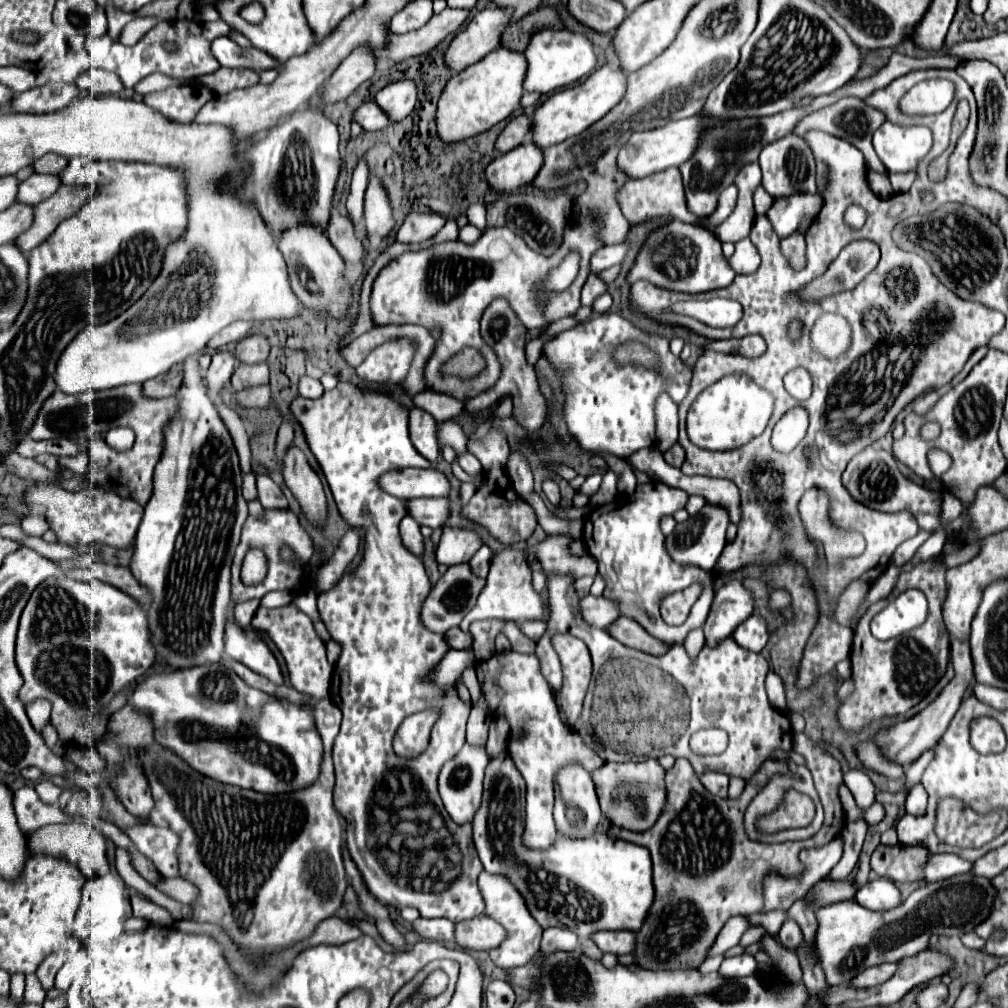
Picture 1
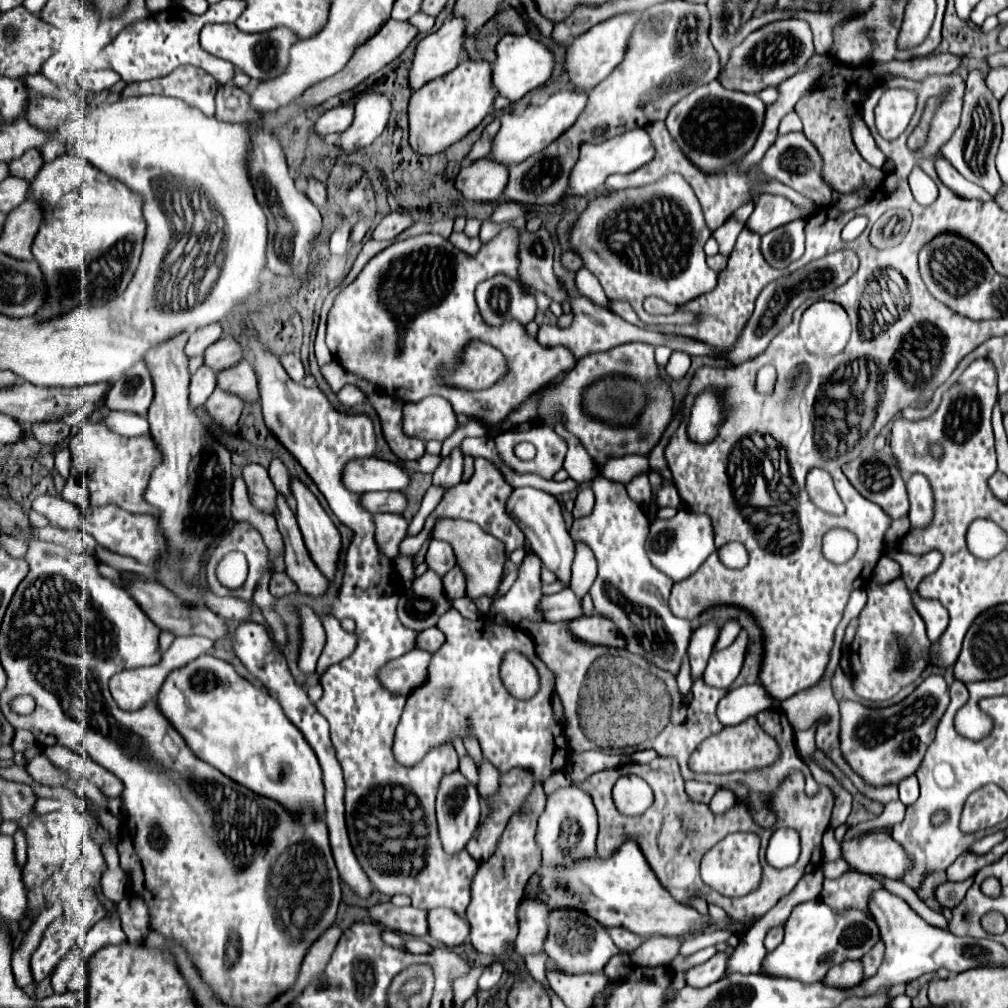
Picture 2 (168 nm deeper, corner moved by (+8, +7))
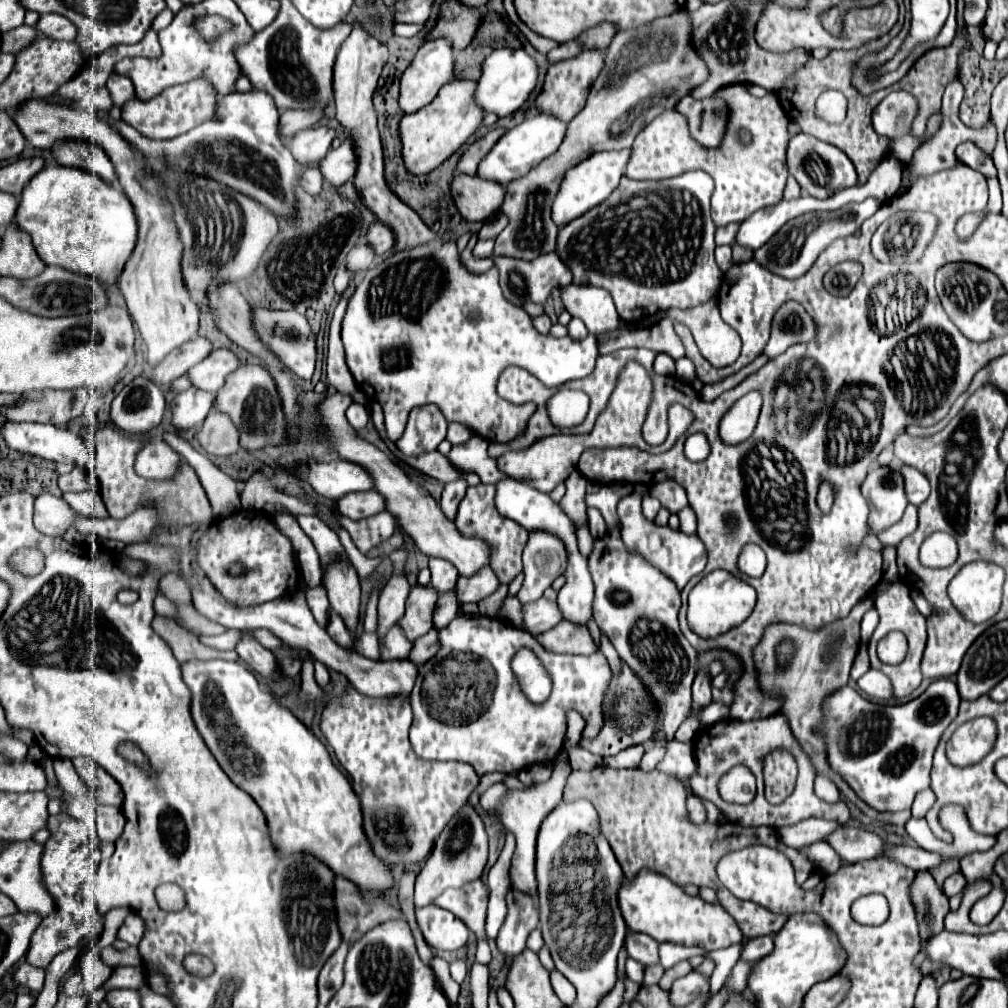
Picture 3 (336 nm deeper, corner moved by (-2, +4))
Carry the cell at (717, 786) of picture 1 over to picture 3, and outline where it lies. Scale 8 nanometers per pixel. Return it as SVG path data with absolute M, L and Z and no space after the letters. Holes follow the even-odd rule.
M688 796L688 800L686 800L686 808L688 808L690 822L694 822L694 824L702 824L702 822L706 820L706 810L704 810L702 802L700 802L696 796Z

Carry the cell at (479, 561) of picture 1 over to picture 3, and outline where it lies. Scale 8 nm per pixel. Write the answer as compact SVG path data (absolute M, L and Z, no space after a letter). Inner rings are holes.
M456 590L446 592L438 598L438 604L434 608L434 628L442 630L450 620L456 618L458 610L458 600L456 600Z

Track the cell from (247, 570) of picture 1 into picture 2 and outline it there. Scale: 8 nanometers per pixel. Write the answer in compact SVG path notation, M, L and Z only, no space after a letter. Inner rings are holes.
M236 523L220 541L214 550L211 549L206 561L206 579L208 585L212 587L212 591L220 597L238 597L244 601L252 599L252 591L262 575L262 567L266 563L266 545L259 531L256 531L250 523ZM238 551L246 556L250 571L248 571L248 579L244 581L242 587L238 589L230 589L224 587L216 577L215 569L222 558L230 552Z

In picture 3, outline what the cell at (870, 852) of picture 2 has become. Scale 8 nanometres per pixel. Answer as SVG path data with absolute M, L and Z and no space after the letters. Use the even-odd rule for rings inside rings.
M838 826L832 834L826 836L826 842L848 864L860 860L872 860L880 856L884 848L884 842L874 832L862 828L850 828L850 826Z

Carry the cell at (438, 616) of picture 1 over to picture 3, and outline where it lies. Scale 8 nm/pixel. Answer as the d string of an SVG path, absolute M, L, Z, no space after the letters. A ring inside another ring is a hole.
M414 586L410 590L410 596L406 600L406 612L396 622L406 632L406 638L410 642L432 630L432 610L436 600L438 600L438 592L432 586L428 588Z

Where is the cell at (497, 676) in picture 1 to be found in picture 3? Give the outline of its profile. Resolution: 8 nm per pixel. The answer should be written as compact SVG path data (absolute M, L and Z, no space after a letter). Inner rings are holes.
M474 616L468 620L454 618L446 628L438 632L438 638L440 638L440 650L436 658L418 666L418 680L414 682L414 688L408 696L414 712L410 742L420 758L466 762L478 772L478 776L484 776L488 772L514 772L536 762L548 762L556 758L556 754L562 750L566 728L568 728L566 712L578 710L588 720L588 724L592 726L596 724L598 728L604 724L604 696L612 672L602 652L590 656L566 656L566 654L546 652L536 642L536 638L530 636L528 632L512 628L508 620L488 618L488 616ZM520 648L530 648L546 668L548 676L552 678L552 694L542 704L534 704L526 698L526 694L518 684L516 674L512 672L510 664Z

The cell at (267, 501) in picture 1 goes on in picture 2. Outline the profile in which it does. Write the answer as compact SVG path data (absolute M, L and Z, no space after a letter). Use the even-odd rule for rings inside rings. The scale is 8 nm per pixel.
M282 493L276 495L274 517L276 517L278 529L282 533L284 545L286 545L286 573L294 579L294 583L298 585L300 591L312 593L312 595L324 593L328 587L328 579L324 577L324 573L320 573L320 569L312 561L312 557L302 541L302 533L296 523L296 517L294 517L292 509L288 507L286 497Z

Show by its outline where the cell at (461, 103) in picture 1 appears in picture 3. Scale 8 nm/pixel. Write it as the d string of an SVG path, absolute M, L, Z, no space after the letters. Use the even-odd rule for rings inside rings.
M452 80L440 88L438 96L428 106L400 120L398 132L402 136L402 160L410 174L420 176L432 172L446 158L450 158L462 144L466 144L468 138L478 130L484 112L472 100L474 86L476 82L470 80Z

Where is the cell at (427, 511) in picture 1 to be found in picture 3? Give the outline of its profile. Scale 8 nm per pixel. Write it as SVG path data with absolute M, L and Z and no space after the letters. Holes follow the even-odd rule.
M352 492L350 496L342 496L342 500L336 500L334 512L338 516L346 516L352 520L362 520L368 516L374 516L386 508L384 498L378 492Z

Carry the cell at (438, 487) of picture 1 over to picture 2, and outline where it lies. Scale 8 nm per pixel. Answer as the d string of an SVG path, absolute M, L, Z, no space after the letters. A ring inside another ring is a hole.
M376 457L350 461L344 469L342 481L354 493L404 491L410 485L410 477L400 465Z

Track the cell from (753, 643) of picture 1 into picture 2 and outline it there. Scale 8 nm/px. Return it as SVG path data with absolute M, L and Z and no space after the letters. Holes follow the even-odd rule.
M742 631L728 649L716 651L710 657L710 663L704 671L704 681L712 687L730 687L742 669L746 649L748 649L748 633Z

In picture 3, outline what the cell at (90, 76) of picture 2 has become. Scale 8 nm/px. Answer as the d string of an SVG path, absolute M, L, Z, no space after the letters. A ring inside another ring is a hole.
M112 74L108 78L108 84L106 84L110 96L112 96L112 102L114 106L122 108L122 104L126 104L126 100L132 100L134 98L134 84L132 80L128 80L126 76L120 76L120 74Z

